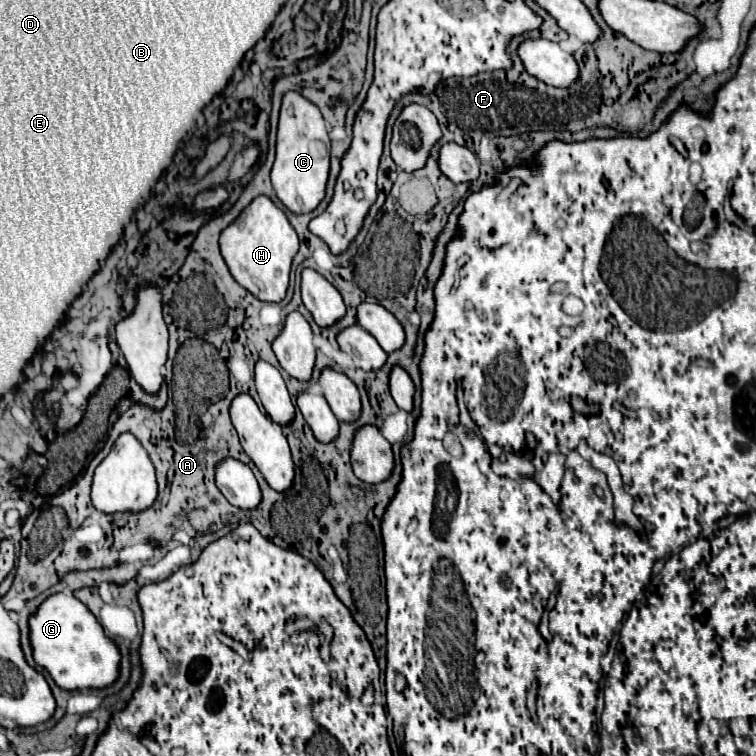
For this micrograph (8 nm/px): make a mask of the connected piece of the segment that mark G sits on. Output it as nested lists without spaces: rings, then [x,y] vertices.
[[[72,593],[46,597],[28,619],[30,647],[36,665],[44,667],[60,689],[102,689],[116,681],[120,653],[104,635],[102,625]]]

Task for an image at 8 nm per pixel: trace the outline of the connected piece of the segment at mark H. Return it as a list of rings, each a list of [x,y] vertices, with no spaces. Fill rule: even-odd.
[[[258,195],[232,225],[220,233],[222,257],[234,279],[260,301],[280,301],[288,287],[292,257],[298,251],[298,235],[286,213],[270,197]]]

